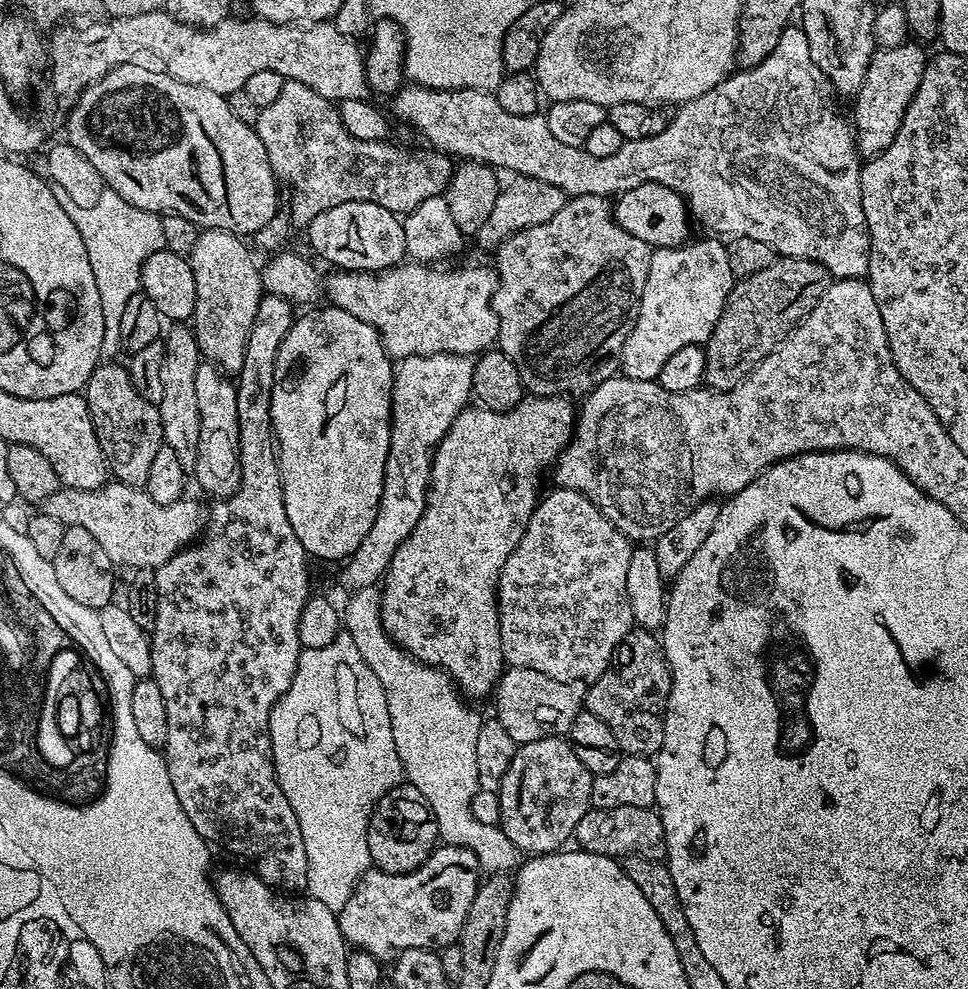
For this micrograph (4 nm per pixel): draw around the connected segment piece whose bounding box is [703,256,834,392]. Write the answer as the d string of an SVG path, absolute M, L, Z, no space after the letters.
M780 256L766 270L739 277L726 298L718 326L703 345L704 384L725 392L742 383L808 317L833 279L824 264L793 256Z

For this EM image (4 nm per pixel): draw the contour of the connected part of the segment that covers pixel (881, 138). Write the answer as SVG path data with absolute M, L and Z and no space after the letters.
M905 42L893 48L880 48L872 55L866 78L854 97L856 151L861 157L876 156L894 142L894 134L898 134L902 126L902 118L918 90L918 82L922 82L922 74L930 59L929 53L919 47L923 48L919 43Z

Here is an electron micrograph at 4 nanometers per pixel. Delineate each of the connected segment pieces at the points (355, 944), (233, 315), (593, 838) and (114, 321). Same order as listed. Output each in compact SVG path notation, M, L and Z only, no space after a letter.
M453 844L437 846L426 862L412 872L383 872L381 868L369 866L354 886L350 902L340 908L340 929L353 949L370 954L381 962L395 961L401 952L415 948L439 950L459 941L466 914L470 914L470 902L474 902L474 894L481 880L482 869L478 858L474 858L470 850Z
M204 230L198 242L194 242L190 257L196 287L196 305L190 327L196 335L201 357L225 374L239 374L242 370L250 326L254 326L258 302L266 294L260 281L258 261L244 244L247 243L234 232Z
M614 806L613 808L589 807L578 822L574 840L583 851L613 858L645 856L648 860L663 861L666 856L666 838L662 818L655 807Z
M52 184L54 198L58 198L58 206L70 214L70 222L78 226L78 234L82 238L82 246L86 246L86 254L90 262L90 270L94 270L94 283L98 285L98 298L102 298L102 350L101 357L116 358L121 355L120 323L122 313L126 310L126 302L136 292L141 291L140 275L142 266L150 254L164 247L162 238L162 219L155 212L147 212L138 206L130 206L126 198L117 192L105 190L102 198L94 202L94 206L78 206L62 191L62 186Z

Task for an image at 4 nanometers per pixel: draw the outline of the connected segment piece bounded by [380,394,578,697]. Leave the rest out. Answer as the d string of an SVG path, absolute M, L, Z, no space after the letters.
M528 394L520 401L518 407L512 408L508 412L495 412L483 406L463 408L458 414L458 418L450 426L448 433L441 438L432 453L432 483L428 486L428 504L424 508L422 518L418 522L418 526L414 526L412 533L398 546L398 550L394 550L394 558L390 562L387 572L384 573L380 593L380 617L386 634L401 650L410 653L415 660L420 660L423 664L430 664L434 668L444 669L465 697L491 697L496 682L500 679L500 673L506 667L500 641L500 615L496 603L496 587L500 585L500 575L502 566L506 566L506 558L510 558L510 554L518 546L524 533L524 527L530 522L532 512L541 499L540 472L546 471L547 468L549 471L560 459L564 447L572 440L572 433L578 423L578 412L577 409L572 409L570 401L568 396Z

